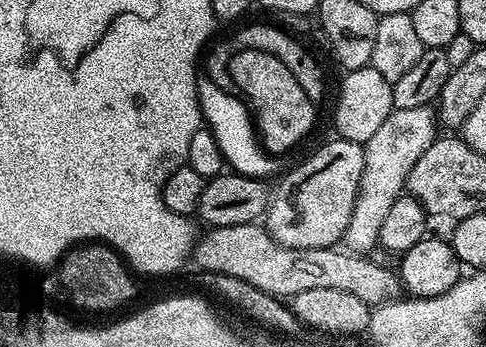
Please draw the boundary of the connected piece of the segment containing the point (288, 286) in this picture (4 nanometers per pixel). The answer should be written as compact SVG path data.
M260 224L236 225L235 227L223 227L222 229L210 228L209 234L202 236L196 242L191 254L192 260L197 260L198 270L206 273L222 273L231 275L235 279L243 279L243 283L251 283L251 287L259 287L272 297L291 299L299 295L299 291L316 291L321 287L332 290L347 291L355 295L357 299L370 307L384 305L388 301L398 300L403 291L403 286L396 272L347 251L330 247L327 249L288 249L269 236L268 229Z

